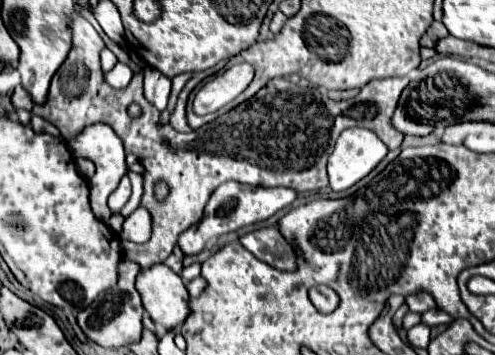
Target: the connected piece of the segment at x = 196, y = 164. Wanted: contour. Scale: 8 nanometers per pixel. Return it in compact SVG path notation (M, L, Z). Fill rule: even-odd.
M75 16L71 28L73 48L65 64L53 76L47 104L33 106L33 114L55 124L65 140L73 140L73 136L77 136L75 132L81 132L81 128L89 124L109 124L123 140L125 152L133 152L143 164L145 192L141 198L141 206L145 206L153 218L153 234L145 244L121 242L123 256L137 262L141 268L147 268L149 264L159 264L171 254L179 234L201 220L201 214L213 190L227 180L237 180L253 186L287 186L297 190L299 194L317 192L329 186L325 170L327 158L333 152L335 140L343 130L353 126L373 130L387 144L389 150L399 148L403 142L403 132L399 132L391 124L391 116L397 108L403 88L409 84L409 78L371 80L361 88L355 98L341 102L331 100L325 92L301 88L287 78L273 78L251 100L239 104L223 118L205 124L189 134L181 134L169 124L161 124L161 112L145 100L143 70L134 73L125 89L111 88L101 72L101 46L95 46L95 28L83 16ZM79 72L89 72L81 96ZM129 104L139 104L141 114L137 118L129 116ZM229 114L235 114L235 138L229 132ZM157 180L165 180L171 186L167 204L159 204L153 196L153 184Z

